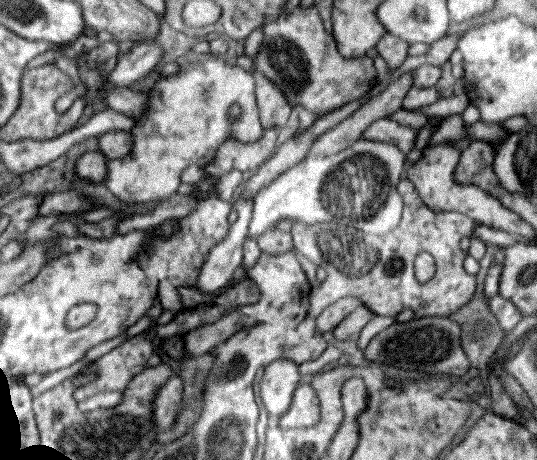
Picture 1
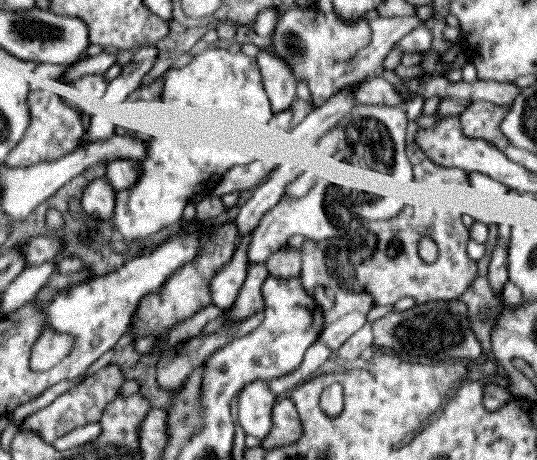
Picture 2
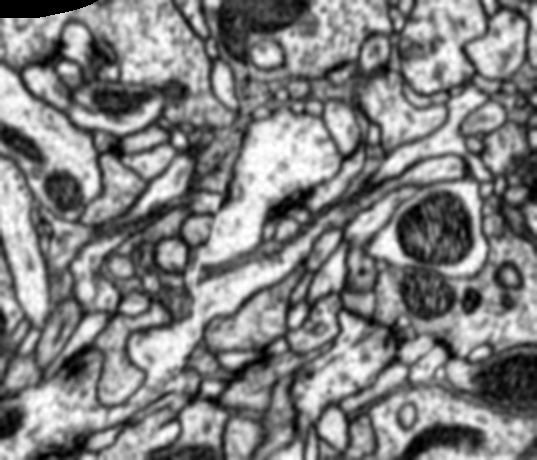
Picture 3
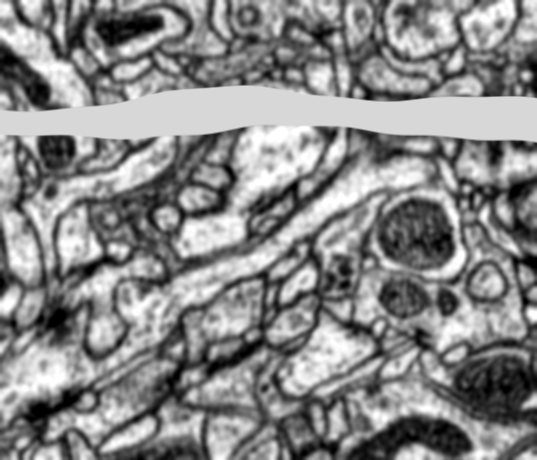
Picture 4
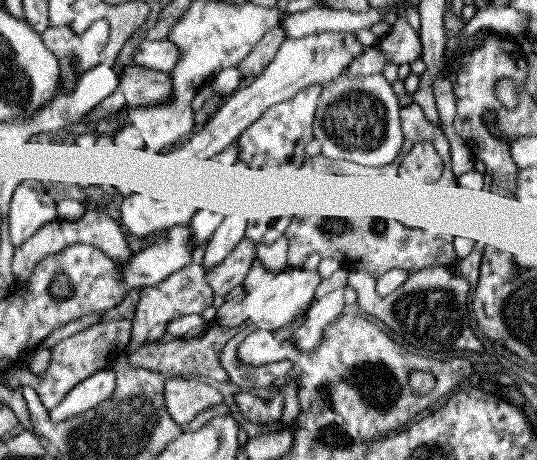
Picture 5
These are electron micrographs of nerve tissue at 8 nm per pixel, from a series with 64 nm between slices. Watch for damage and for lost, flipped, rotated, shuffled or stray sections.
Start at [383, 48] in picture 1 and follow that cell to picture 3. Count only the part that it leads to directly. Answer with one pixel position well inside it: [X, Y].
[487, 86]

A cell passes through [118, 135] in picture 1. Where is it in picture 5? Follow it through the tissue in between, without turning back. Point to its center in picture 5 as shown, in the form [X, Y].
[138, 87]

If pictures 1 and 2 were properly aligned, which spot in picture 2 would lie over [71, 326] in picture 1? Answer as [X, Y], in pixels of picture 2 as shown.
[42, 364]

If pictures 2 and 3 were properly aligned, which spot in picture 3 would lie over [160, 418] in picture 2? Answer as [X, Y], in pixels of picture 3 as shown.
[238, 424]

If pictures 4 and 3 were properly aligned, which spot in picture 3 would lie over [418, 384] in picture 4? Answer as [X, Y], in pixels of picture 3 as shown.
[441, 388]

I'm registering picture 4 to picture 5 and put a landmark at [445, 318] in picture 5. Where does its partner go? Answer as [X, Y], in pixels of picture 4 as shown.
[511, 382]

